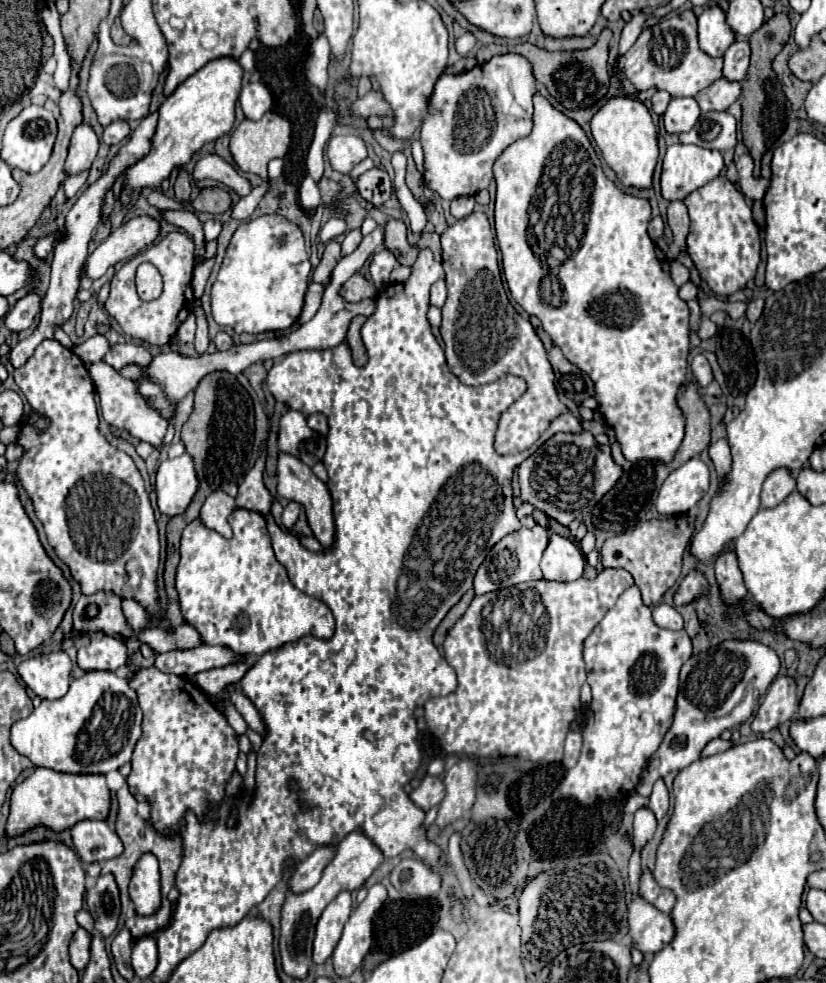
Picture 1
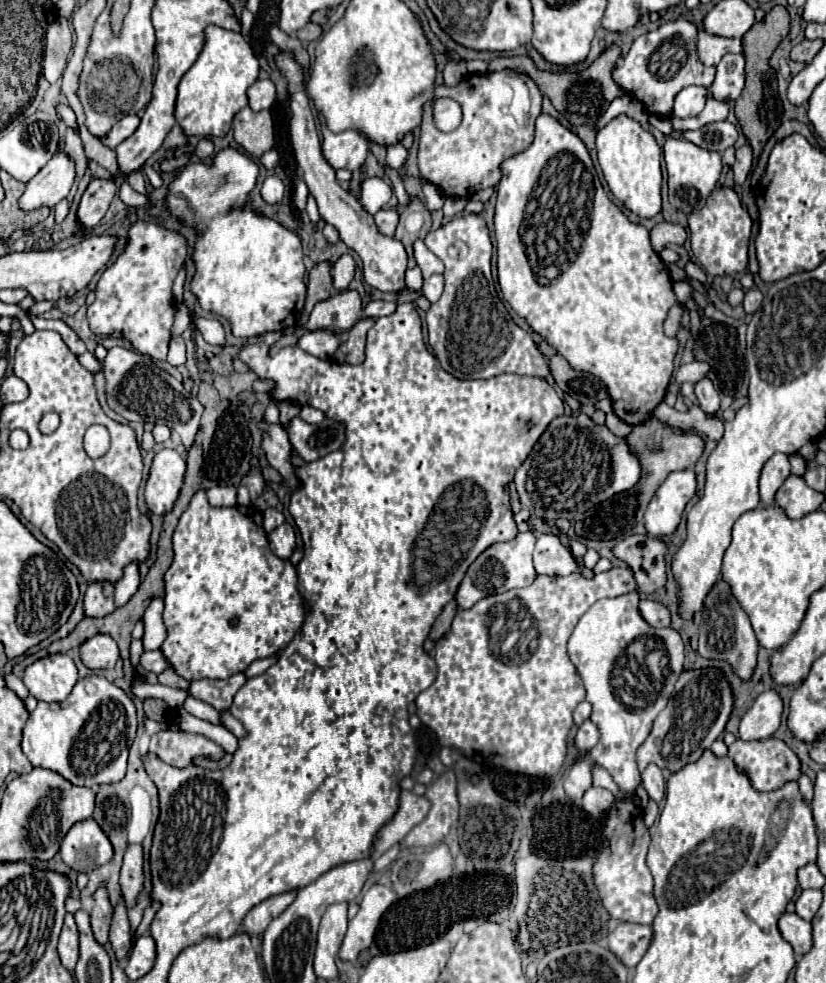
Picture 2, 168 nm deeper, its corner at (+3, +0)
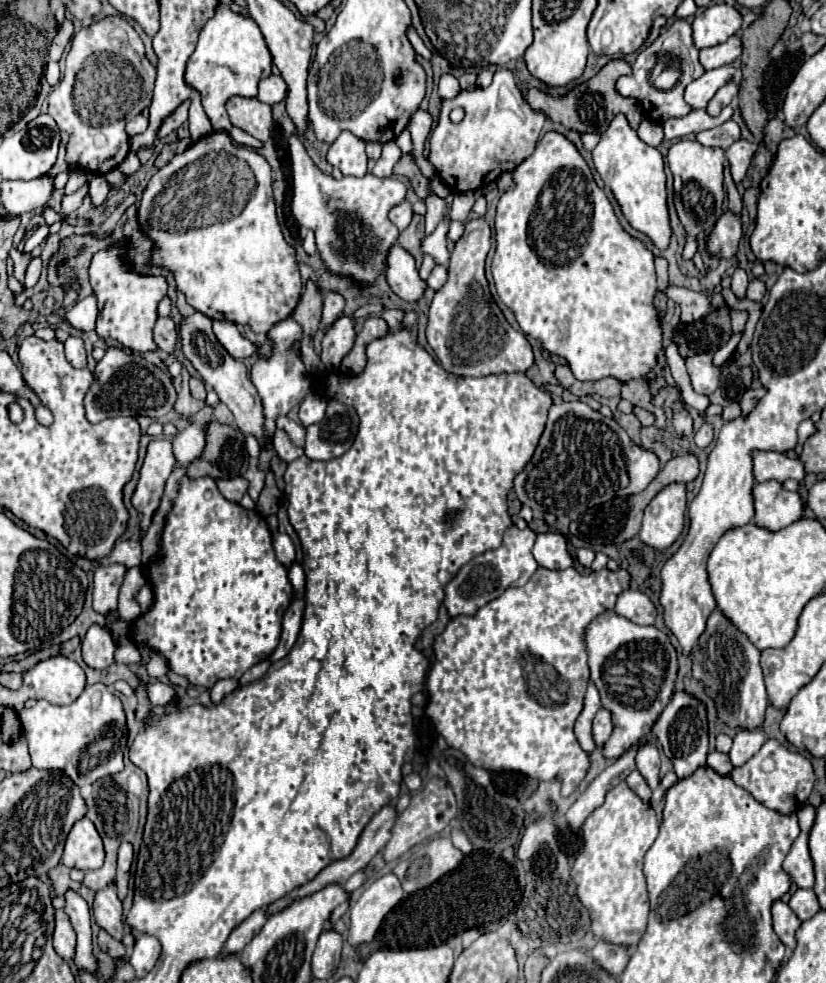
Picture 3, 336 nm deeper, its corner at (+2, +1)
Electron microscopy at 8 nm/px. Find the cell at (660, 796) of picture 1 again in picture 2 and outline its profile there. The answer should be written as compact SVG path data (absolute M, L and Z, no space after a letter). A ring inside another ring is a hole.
M655 763L647 765L647 769L641 773L641 779L643 779L643 787L649 793L649 797L659 803L665 795L665 779L663 779L661 769Z

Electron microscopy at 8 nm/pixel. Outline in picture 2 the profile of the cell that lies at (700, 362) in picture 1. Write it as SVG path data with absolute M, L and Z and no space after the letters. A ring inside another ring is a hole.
M703 377L695 385L695 395L697 395L699 407L703 409L703 413L709 417L715 417L719 411L719 393L713 389L713 383L707 377Z

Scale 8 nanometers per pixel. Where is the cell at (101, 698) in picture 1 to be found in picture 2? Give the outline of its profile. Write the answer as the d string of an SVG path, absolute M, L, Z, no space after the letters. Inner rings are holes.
M91 675L79 679L73 687L71 695L61 703L45 703L39 701L35 711L29 715L29 721L23 729L23 753L29 757L33 767L51 769L63 775L73 785L81 787L97 787L103 783L117 783L125 777L127 769L127 753L137 733L137 715L133 701L113 683L109 683L101 675Z

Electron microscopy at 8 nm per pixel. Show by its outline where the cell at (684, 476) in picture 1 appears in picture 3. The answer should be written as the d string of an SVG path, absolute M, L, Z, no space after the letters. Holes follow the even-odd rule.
M672 482L664 486L646 506L640 528L640 540L652 548L668 548L684 528L686 484Z

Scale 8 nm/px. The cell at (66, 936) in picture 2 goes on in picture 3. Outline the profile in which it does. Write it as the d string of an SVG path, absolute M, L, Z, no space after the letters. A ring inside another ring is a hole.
M62 908L56 910L56 930L54 930L54 950L64 958L72 960L76 948L76 934L70 924L70 918Z

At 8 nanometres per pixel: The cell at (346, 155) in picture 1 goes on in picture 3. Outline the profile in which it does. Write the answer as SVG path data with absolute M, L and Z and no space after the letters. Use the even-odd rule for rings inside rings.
M344 130L330 146L326 160L340 168L346 176L364 176L366 174L366 142L352 132Z

